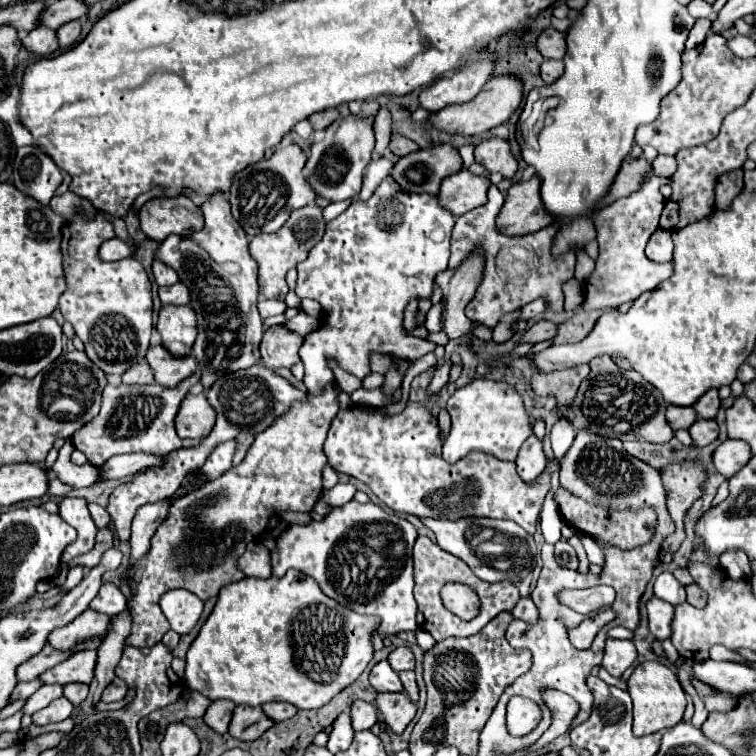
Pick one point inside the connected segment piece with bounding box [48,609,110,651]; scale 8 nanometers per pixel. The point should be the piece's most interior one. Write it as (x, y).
(89, 624)

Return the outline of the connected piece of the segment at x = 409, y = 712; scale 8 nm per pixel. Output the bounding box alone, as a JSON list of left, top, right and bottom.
[376,691,416,735]

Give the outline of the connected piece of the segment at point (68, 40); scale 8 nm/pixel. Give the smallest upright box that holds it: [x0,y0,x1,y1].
[56,19,80,49]

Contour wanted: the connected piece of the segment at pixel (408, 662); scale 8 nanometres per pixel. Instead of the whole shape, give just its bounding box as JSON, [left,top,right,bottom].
[388,647,414,671]

